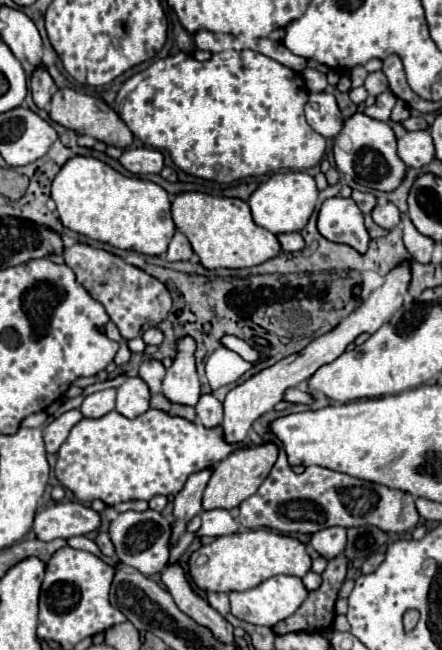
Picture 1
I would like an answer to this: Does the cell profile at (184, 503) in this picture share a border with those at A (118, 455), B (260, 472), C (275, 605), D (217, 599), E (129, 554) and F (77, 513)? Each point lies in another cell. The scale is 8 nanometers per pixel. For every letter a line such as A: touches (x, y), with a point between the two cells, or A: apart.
A: touches (190, 474)
B: touches (205, 488)
C: apart
D: apart
E: touches (172, 529)
F: apart

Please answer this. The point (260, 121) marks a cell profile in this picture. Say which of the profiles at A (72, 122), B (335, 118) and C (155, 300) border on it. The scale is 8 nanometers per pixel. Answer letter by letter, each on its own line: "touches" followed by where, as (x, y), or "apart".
A: touches (124, 122)
B: touches (306, 119)
C: apart

